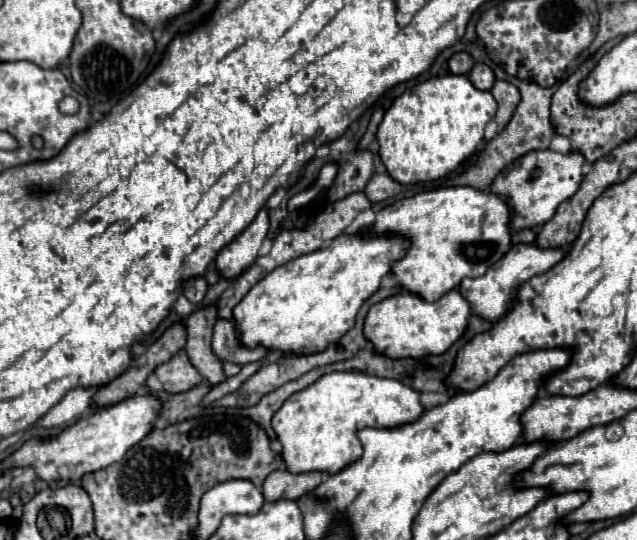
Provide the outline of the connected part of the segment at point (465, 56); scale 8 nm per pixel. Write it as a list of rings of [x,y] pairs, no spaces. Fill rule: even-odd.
[[[465,51],[455,53],[455,55],[449,59],[449,69],[451,69],[451,73],[455,73],[455,75],[467,75],[473,65],[475,65],[473,57],[471,57],[469,53],[465,53]]]

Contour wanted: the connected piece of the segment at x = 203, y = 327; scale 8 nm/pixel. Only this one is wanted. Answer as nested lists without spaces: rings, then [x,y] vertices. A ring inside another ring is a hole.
[[[209,305],[203,309],[195,309],[189,317],[187,317],[187,345],[185,351],[191,359],[191,363],[197,367],[197,371],[213,385],[213,383],[221,383],[221,379],[225,379],[223,375],[223,363],[217,363],[217,359],[213,359],[213,351],[211,351],[211,333],[213,333],[213,325],[217,321],[217,307]]]

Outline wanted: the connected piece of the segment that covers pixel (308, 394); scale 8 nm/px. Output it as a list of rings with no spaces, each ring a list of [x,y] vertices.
[[[357,371],[329,373],[317,383],[293,393],[273,415],[271,425],[283,445],[281,457],[293,473],[337,473],[363,454],[357,431],[363,427],[397,427],[421,417],[419,393],[395,379],[373,377]]]

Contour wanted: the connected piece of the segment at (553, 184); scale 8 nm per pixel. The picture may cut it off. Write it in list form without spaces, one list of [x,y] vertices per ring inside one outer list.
[[[551,149],[543,151],[531,151],[523,155],[521,159],[513,161],[497,179],[491,183],[491,193],[497,197],[505,199],[511,211],[511,231],[521,231],[521,229],[537,229],[543,223],[547,223],[557,205],[569,199],[573,195],[583,179],[583,165],[585,159],[579,153],[555,153]]]

